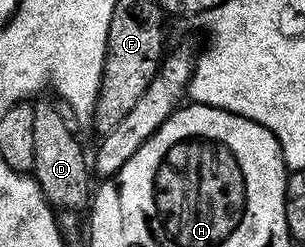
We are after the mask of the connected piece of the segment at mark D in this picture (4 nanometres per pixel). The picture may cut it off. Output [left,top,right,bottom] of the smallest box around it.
[32,95,91,212]

